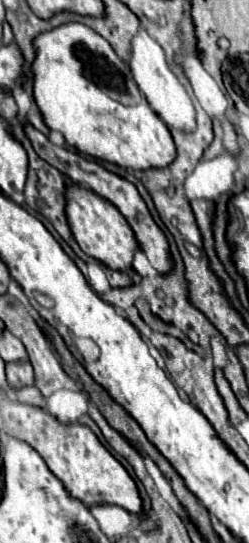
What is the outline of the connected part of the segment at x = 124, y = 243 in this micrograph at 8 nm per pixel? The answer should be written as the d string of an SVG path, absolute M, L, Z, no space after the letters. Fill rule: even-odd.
M71 185L65 193L67 197L67 219L71 225L71 231L79 243L79 247L93 259L101 261L109 269L115 271L133 271L133 255L139 249L139 241L125 221L125 217L119 213L115 205L105 201L93 191L87 191L79 185Z

